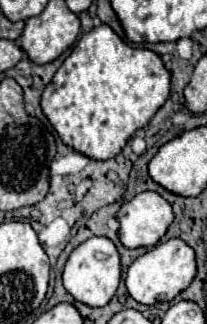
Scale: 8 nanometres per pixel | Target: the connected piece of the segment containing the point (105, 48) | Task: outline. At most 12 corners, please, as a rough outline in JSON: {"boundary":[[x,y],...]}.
{"boundary":[[108,24],[44,88],[64,144],[110,160],[164,106],[170,72]]}

